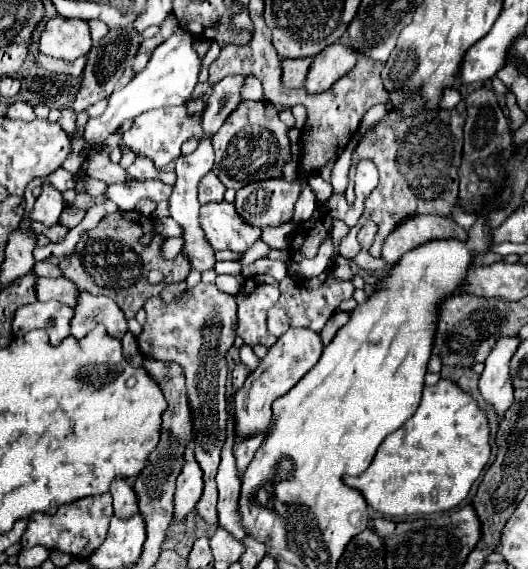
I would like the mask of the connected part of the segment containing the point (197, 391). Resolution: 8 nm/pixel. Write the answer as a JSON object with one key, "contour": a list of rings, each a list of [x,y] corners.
{"contour":[[[199,284],[191,292],[181,296],[181,302],[165,304],[161,298],[149,298],[145,302],[147,322],[141,336],[137,338],[139,350],[143,356],[177,362],[183,366],[187,378],[187,396],[193,412],[193,430],[195,430],[195,458],[203,470],[205,490],[197,502],[199,516],[213,528],[217,528],[217,484],[215,474],[219,468],[221,446],[225,442],[225,378],[227,362],[225,354],[235,340],[235,296],[221,292],[215,284]]]}

